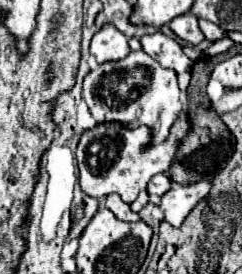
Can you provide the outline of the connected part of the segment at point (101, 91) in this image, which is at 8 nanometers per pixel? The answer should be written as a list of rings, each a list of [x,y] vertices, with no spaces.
[[[143,50],[131,52],[117,62],[99,64],[99,68],[91,70],[83,80],[83,100],[97,124],[115,120],[125,128],[151,128],[151,144],[167,140],[171,124],[185,113],[175,72],[161,68],[161,64]]]

